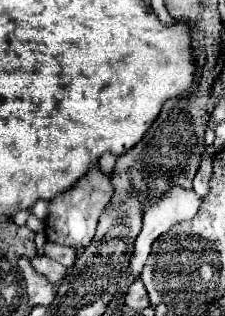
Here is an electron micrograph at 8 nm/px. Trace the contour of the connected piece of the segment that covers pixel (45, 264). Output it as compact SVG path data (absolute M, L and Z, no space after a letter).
M36 256L32 260L32 266L36 266L36 270L40 270L40 274L44 274L46 278L50 278L50 282L56 284L56 286L66 276L66 268L60 262L56 262L56 260L48 258L48 256Z

